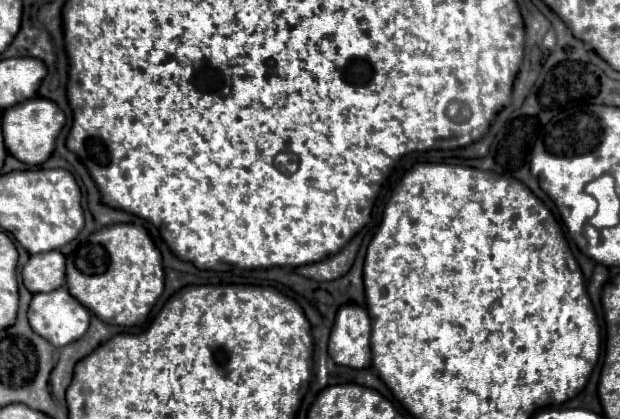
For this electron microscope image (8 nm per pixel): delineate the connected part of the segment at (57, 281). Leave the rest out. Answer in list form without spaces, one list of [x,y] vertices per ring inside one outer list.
[[[48,251],[32,255],[22,269],[24,287],[30,293],[54,291],[64,285],[64,255],[60,251]]]

